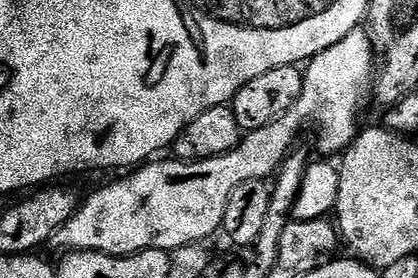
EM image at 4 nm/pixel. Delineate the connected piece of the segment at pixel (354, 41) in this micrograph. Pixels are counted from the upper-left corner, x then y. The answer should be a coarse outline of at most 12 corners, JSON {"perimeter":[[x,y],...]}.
{"perimeter":[[372,37],[304,67],[267,128],[201,162],[150,160],[101,186],[52,245],[128,258],[204,243],[314,118],[322,155],[359,133]]}

